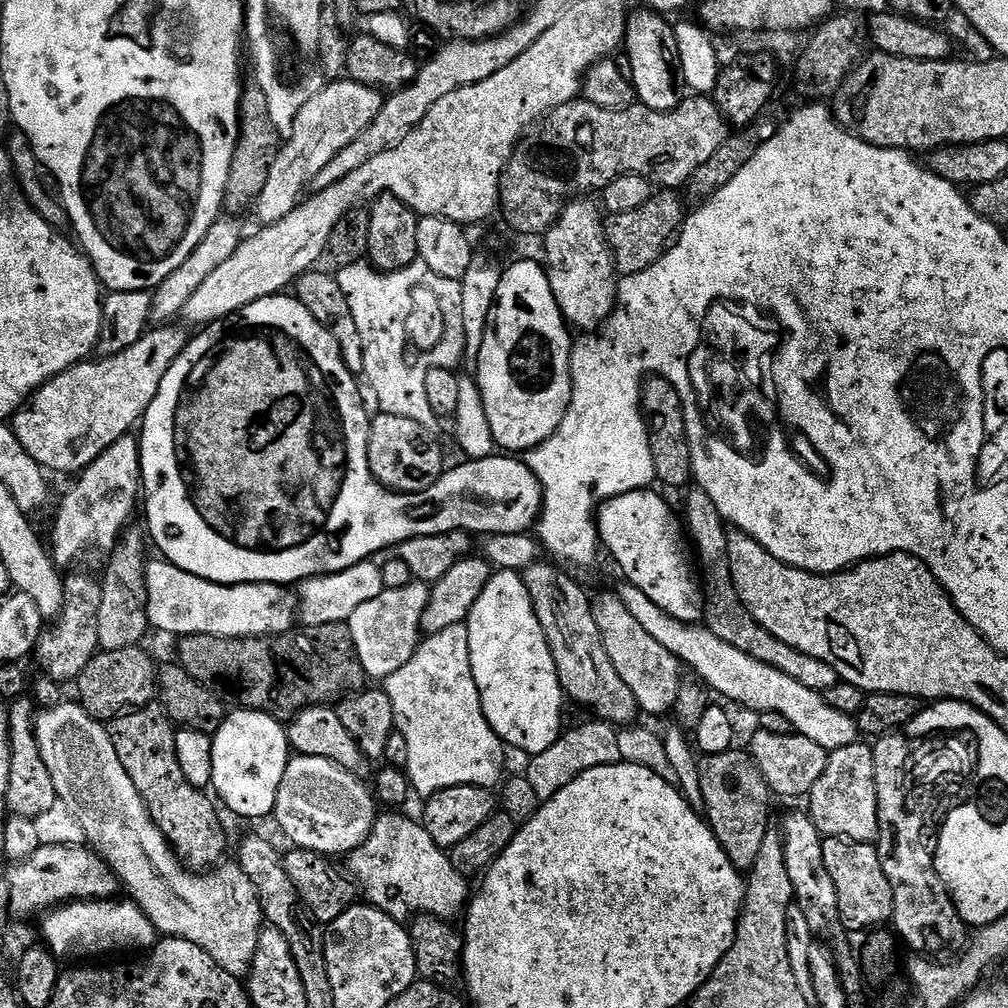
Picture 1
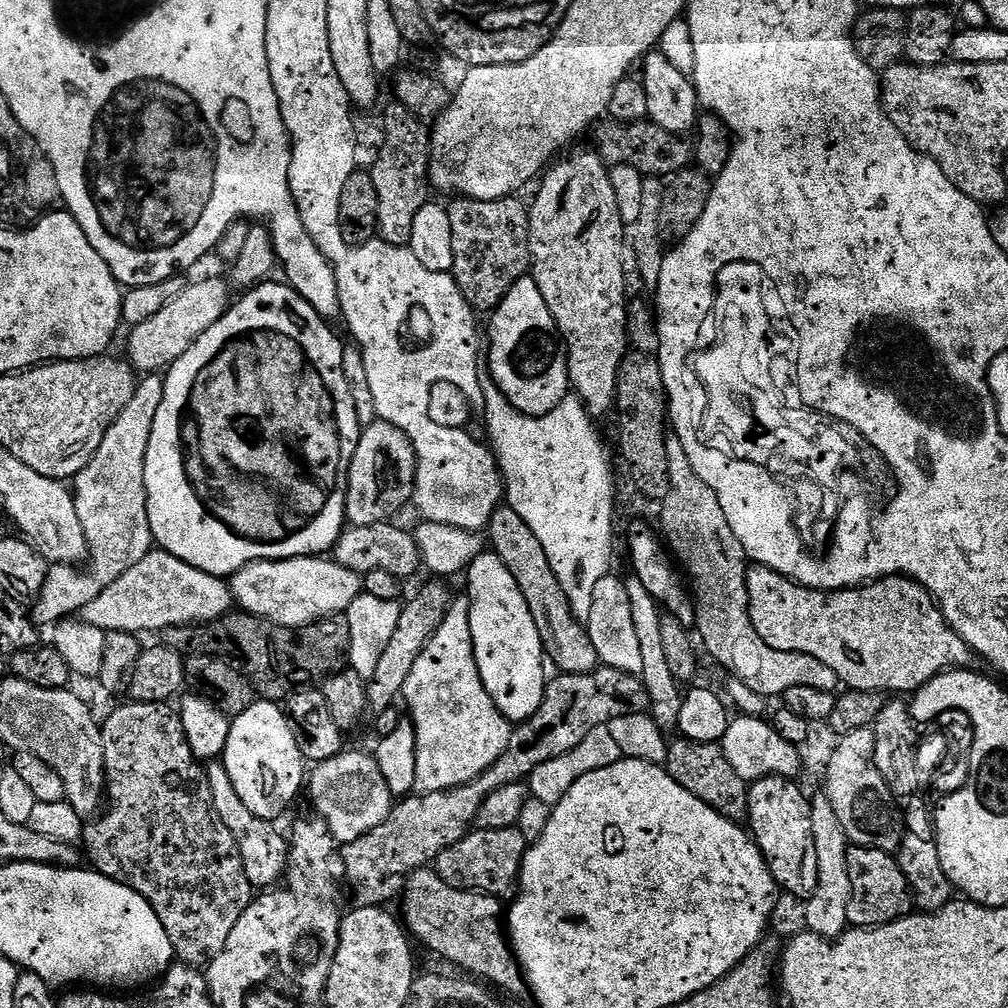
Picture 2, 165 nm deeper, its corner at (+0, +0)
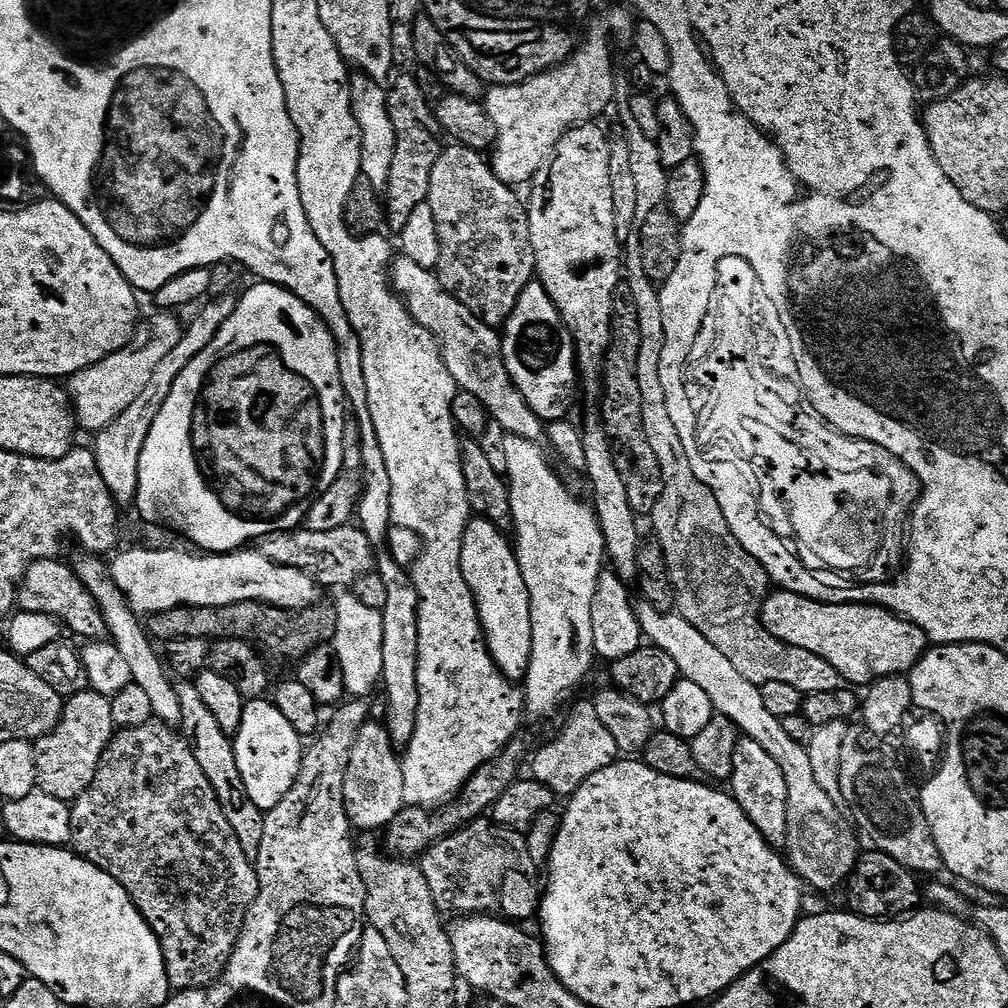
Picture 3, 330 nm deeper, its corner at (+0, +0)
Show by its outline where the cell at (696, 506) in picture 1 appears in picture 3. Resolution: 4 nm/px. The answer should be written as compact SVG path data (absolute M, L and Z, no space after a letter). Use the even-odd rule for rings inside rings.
M639 227L630 230L630 238L622 244L622 264L626 269L627 295L634 305L634 311L638 318L638 330L640 331L640 349L638 350L638 390L642 390L642 427L646 429L646 438L650 438L650 446L654 450L654 458L658 458L658 466L662 466L662 478L664 489L662 498L658 498L658 506L650 514L652 528L656 531L654 540L664 551L666 566L669 570L670 582L673 584L673 592L676 595L676 608L678 615L706 642L711 642L721 654L726 654L726 659L738 669L738 674L746 678L754 685L766 682L786 682L786 686L794 686L794 690L805 694L813 692L822 694L835 688L841 687L842 681L838 670L826 662L826 658L818 658L818 654L810 654L810 650L798 650L798 646L783 644L781 640L768 633L760 622L760 610L764 607L764 599L770 594L768 588L769 569L759 564L730 534L730 526L726 526L726 517L722 515L722 506L718 506L718 498L705 484L700 481L698 474L694 474L690 466L690 454L686 454L686 439L678 434L673 419L670 418L667 402L667 388L662 386L662 375L659 374L659 363L662 362L662 348L664 344L664 332L662 322L662 302L657 285L642 270L642 242L640 241Z

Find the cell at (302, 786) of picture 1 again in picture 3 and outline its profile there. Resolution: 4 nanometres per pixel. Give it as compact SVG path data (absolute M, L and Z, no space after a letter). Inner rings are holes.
M369 722L360 727L360 738L352 751L344 783L344 805L353 829L365 828L368 834L375 828L387 829L390 821L406 807L402 794L403 777L404 765L385 725Z

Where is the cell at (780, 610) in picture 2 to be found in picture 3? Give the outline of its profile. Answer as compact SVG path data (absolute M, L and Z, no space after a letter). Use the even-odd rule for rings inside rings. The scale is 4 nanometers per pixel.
M777 590L769 594L760 610L760 622L775 640L798 646L798 650L810 650L810 654L818 654L818 658L826 658L826 662L830 662L830 666L838 670L841 681L852 686L871 686L874 681L887 676L911 673L912 667L930 647L928 635L922 629L903 620L901 616L895 616L879 604L826 604L822 600L811 600L809 596L802 596L799 592Z

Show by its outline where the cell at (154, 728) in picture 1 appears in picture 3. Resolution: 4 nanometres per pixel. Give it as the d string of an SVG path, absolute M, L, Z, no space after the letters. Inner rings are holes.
M159 722L119 729L102 754L94 782L71 809L71 847L128 891L162 946L169 989L185 992L211 987L227 970L260 883L253 857L242 850L242 842L226 822L214 786L206 782L188 741L173 727Z

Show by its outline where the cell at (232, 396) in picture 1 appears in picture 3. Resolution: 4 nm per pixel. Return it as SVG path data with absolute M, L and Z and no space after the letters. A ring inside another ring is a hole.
M256 282L256 285L249 290L243 297L237 299L234 314L230 314L230 318L226 318L226 326L222 326L222 330L218 330L218 334L214 338L214 342L210 342L210 346L206 346L206 350L202 350L202 354L198 354L198 358L194 358L194 362L190 362L190 366L186 366L186 370L182 370L182 374L178 374L178 378L174 382L174 390L170 390L170 398L166 398L166 406L162 406L162 410L158 410L158 418L154 418L154 426L150 426L150 434L146 438L146 446L142 446L142 458L138 462L138 490L134 501L134 508L140 511L140 516L148 524L165 524L168 528L173 528L176 532L181 532L186 539L192 544L197 544L199 551L204 554L223 554L225 552L235 552L243 549L253 540L259 542L266 536L275 536L278 532L295 532L307 521L308 512L312 508L312 502L320 493L325 492L334 481L344 472L344 441L346 433L344 433L344 416L346 420L346 397L342 390L342 378L338 378L338 354L336 353L336 340L332 337L331 330L320 320L320 315L314 310L310 310L310 306L306 306L306 302L302 302L292 292L287 292L284 288L279 288L277 284L266 284Z

